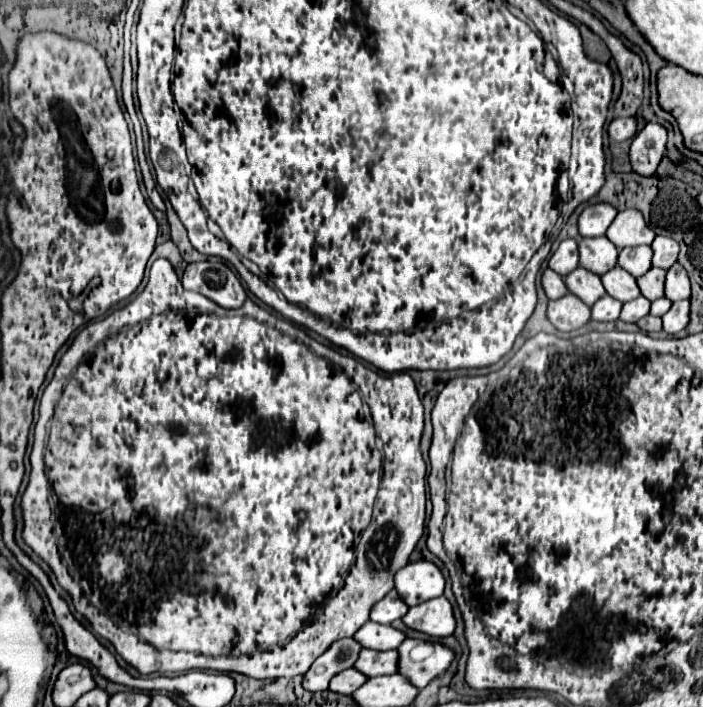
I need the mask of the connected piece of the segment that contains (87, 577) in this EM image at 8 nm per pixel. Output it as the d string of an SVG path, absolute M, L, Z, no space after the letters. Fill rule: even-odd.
M157 259L151 265L149 281L135 301L131 301L127 307L119 311L113 311L105 319L87 325L73 339L71 347L61 357L55 369L53 381L44 390L40 399L39 412L39 419L35 425L33 451L31 451L29 485L21 497L23 541L33 549L37 557L41 557L51 567L51 571L57 577L57 583L61 585L61 589L65 589L71 595L73 607L87 619L95 635L107 639L115 647L115 651L125 659L125 663L129 663L141 675L183 673L191 669L207 669L207 671L223 671L223 673L231 671L253 679L279 679L279 677L303 675L311 667L311 663L319 655L323 655L335 641L351 637L367 621L367 613L371 605L375 605L381 597L385 597L393 589L393 575L409 563L409 555L425 531L427 467L419 453L419 441L423 433L423 405L417 395L413 379L407 373L395 373L395 375L383 377L367 369L359 359L353 359L345 353L339 353L327 345L317 343L315 339L309 339L309 335L301 327L295 327L287 319L279 319L277 315L259 307L251 299L247 299L239 309L223 309L213 301L209 301L207 297L203 297L201 293L183 289L179 277L173 271L173 265L167 259ZM54 405L57 405L55 417L47 435L45 423L53 416ZM377 439L383 441L383 449L377 449ZM49 481L53 483L55 501L59 503L59 511L55 513L57 515L55 535L53 535L53 523L49 519L51 517ZM373 509L379 513L379 519L375 521L373 535L365 543L365 549L359 549L361 537L373 521Z

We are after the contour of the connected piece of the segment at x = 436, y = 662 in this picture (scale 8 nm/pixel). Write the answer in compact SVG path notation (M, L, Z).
M407 639L399 645L399 669L397 673L407 677L417 689L425 687L437 675L441 675L449 663L455 659L455 653L439 643L425 643L419 639Z

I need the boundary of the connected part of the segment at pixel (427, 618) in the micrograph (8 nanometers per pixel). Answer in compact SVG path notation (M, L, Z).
M435 597L423 605L411 607L403 617L403 625L435 639L447 637L455 631L453 607L445 597Z

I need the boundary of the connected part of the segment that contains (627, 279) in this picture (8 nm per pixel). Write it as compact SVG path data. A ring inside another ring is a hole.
M615 267L615 269L607 271L605 275L601 275L601 283L603 283L607 295L615 297L621 303L637 299L641 295L639 287L635 283L635 277L631 277L631 273L627 273L621 267Z

